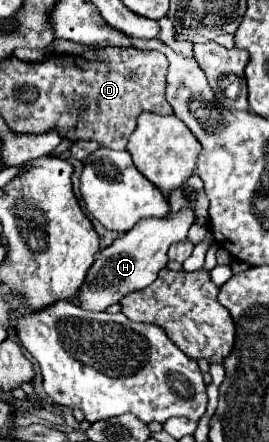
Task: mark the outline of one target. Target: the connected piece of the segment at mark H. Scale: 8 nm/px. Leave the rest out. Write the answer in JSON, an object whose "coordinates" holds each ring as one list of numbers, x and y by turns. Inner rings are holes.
{"coordinates":[[185,207,177,213,169,213,163,219,147,217,141,219,133,229,117,237,107,249,103,249,91,271,87,273,87,283,83,285,83,291,79,291,77,305,89,311,105,311,109,305,119,303,119,299,131,291,139,291,147,285,151,285,159,271,167,265,167,251,173,243,185,241,189,227,197,221,197,213,191,207]]}

